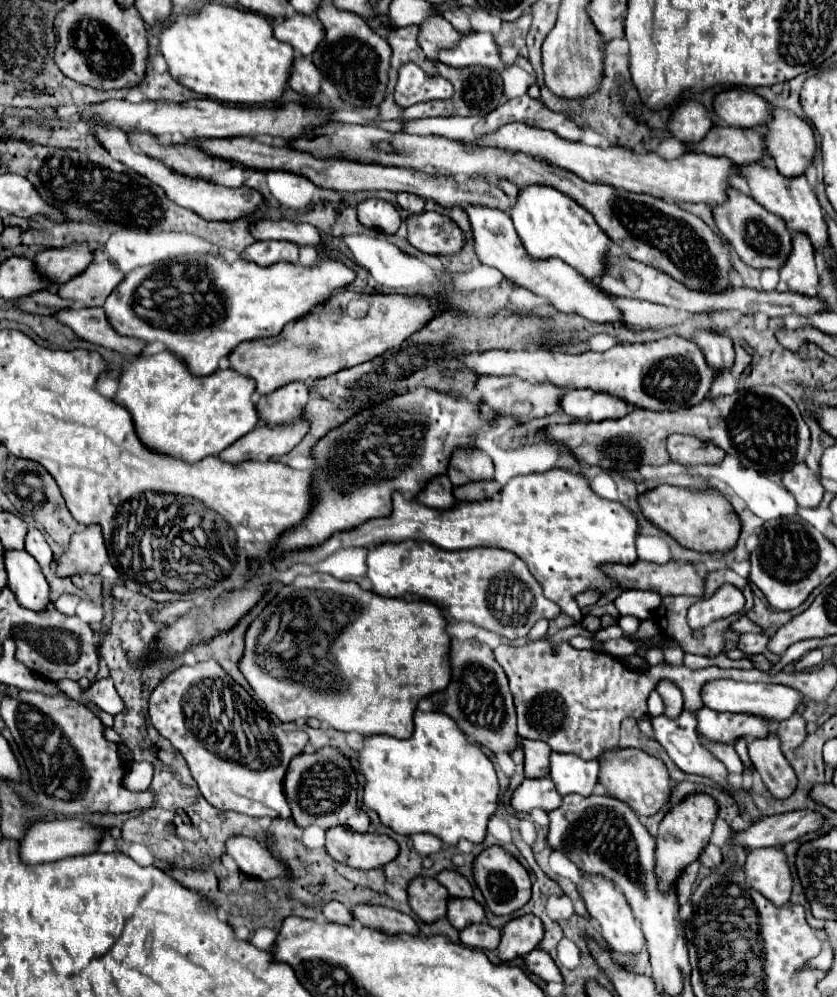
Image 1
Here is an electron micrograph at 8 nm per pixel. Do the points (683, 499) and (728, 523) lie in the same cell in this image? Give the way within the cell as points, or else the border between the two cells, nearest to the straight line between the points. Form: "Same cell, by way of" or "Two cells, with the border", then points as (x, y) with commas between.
Same cell, by way of (722, 523)

